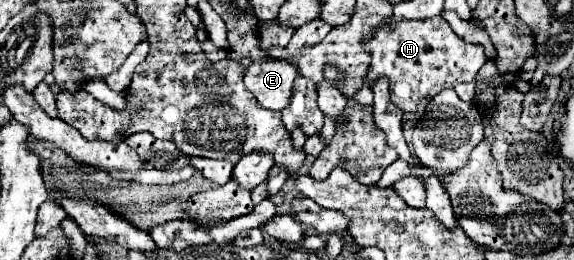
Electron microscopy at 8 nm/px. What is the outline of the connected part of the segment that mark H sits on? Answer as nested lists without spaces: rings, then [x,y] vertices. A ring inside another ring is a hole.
[[[443,16],[401,22],[387,18],[385,22],[389,22],[393,30],[387,24],[381,24],[375,36],[363,42],[371,50],[369,84],[387,76],[391,82],[391,100],[403,112],[415,112],[421,100],[443,88],[453,88],[459,82],[473,82],[481,66],[487,62],[483,48],[459,40]],[[407,82],[411,82],[411,96],[407,96]]]

